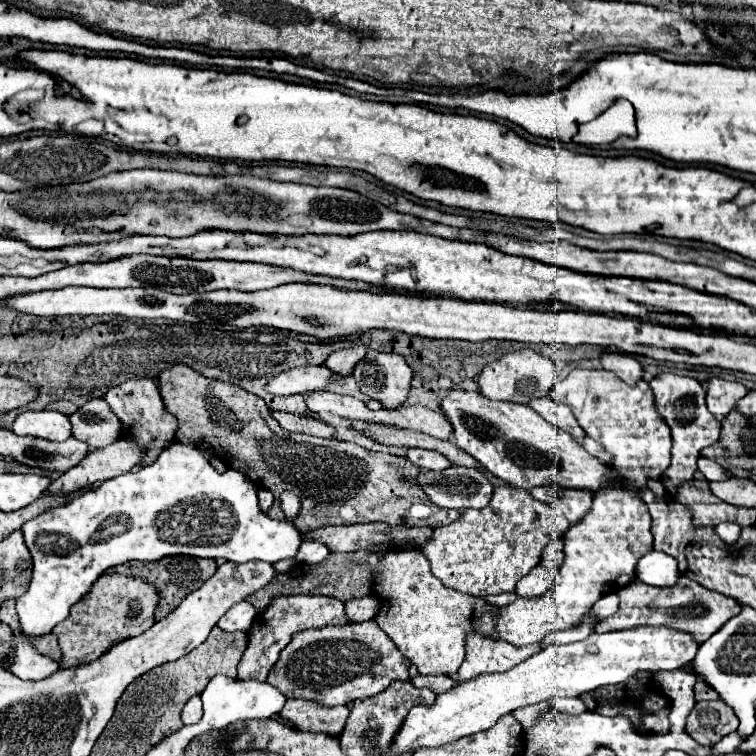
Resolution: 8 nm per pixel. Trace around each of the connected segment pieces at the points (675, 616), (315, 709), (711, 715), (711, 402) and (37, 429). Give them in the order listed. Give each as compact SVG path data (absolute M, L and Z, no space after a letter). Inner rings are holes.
M680 576L674 586L664 586L664 588L648 586L640 580L634 580L632 584L628 584L628 588L622 588L618 592L618 596L620 596L620 610L614 616L598 622L596 628L594 628L596 634L626 630L626 628L638 628L638 626L660 626L662 624L662 626L686 632L686 634L692 636L692 640L696 644L702 644L716 630L720 630L720 626L726 620L730 620L736 612L740 612L740 604L736 600L696 584L688 576Z
M286 700L280 716L294 724L296 730L314 730L328 736L338 736L346 724L348 706L324 708L312 700Z
M722 700L714 702L696 702L692 714L688 716L686 728L688 734L702 746L716 744L722 736L738 728L738 716Z
M710 378L708 380L708 396L706 396L706 404L708 410L722 420L736 404L742 396L746 396L746 386L740 382L732 382L732 380L722 380L722 378Z
M52 410L22 412L16 416L12 430L20 436L36 436L54 442L64 442L66 438L72 436L72 424L68 416Z

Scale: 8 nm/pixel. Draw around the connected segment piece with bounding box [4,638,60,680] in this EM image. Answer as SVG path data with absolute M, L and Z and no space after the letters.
M14 638L12 648L14 648L14 654L4 664L4 668L8 668L18 678L40 680L40 678L46 678L46 676L50 676L50 674L54 674L54 672L60 670L58 662L54 662L52 658L46 658L46 656L38 654L34 650L34 646L30 646L28 640Z

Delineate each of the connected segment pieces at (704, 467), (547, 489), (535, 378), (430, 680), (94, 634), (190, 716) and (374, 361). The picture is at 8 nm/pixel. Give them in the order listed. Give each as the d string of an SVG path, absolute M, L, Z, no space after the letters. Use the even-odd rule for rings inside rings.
M702 456L697 459L698 469L704 474L708 481L724 481L732 478L733 474L724 469L714 460L708 460Z
M536 486L530 490L536 500L552 504L560 510L572 524L576 524L592 504L592 496L586 490L574 488L554 488L554 486Z
M516 350L516 352L504 354L500 360L484 366L484 370L478 376L480 392L486 398L508 400L508 402L518 402L518 404L528 404L532 398L548 396L548 392L552 390L556 382L558 382L556 364L548 356L534 350Z
M416 676L412 680L412 684L416 688L430 688L434 694L442 694L442 692L450 690L456 682L452 676Z
M104 574L100 576L90 592L82 596L72 608L66 620L54 626L54 634L58 636L62 650L62 668L72 668L78 664L90 664L100 658L112 644L142 634L154 624L154 608L156 608L156 590L142 582L140 578L128 578L120 574Z
M192 696L182 710L182 722L196 724L200 718L202 718L202 700L200 700L200 696Z
M378 352L378 354L362 358L354 366L352 376L364 394L368 394L374 400L380 400L386 408L398 408L408 398L408 390L410 390L410 382L412 382L410 366L406 364L406 360L402 356L398 356L394 352Z

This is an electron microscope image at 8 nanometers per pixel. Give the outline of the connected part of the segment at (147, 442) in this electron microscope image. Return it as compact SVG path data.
M134 376L128 382L110 388L104 398L106 398L112 412L116 412L116 416L120 418L120 422L124 426L122 436L132 436L132 438L138 440L140 446L148 446L146 456L140 464L146 466L146 464L154 462L156 456L164 450L166 442L172 440L174 432L176 432L176 418L166 412L156 382L152 378L146 378L146 376Z

